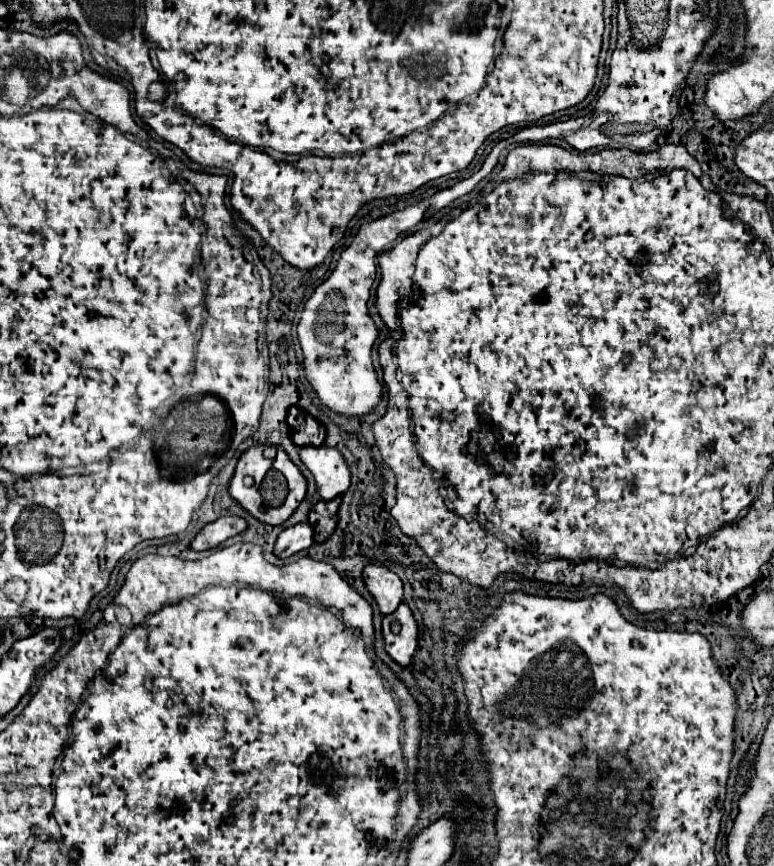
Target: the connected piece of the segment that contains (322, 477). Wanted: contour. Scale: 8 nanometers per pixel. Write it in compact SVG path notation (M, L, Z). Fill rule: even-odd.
M301 447L301 461L313 473L317 493L323 501L331 501L343 495L351 485L351 473L341 453L331 447Z

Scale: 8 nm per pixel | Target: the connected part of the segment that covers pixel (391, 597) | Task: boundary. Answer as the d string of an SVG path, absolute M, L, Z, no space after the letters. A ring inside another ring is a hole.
M367 565L363 569L363 581L373 595L381 615L393 613L403 601L403 583L393 571L381 565Z

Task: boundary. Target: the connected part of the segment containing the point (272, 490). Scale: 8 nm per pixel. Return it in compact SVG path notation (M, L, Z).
M257 445L247 449L235 467L235 473L229 481L229 495L257 521L265 525L281 525L285 523L297 505L303 501L307 491L305 477L297 469L297 465L281 451L281 447Z

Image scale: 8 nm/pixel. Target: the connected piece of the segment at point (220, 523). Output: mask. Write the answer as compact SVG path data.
M219 517L217 521L213 523L207 523L199 533L197 537L191 541L191 549L195 551L207 551L207 549L213 549L217 547L219 543L227 541L229 537L241 533L245 529L245 521L241 517Z

